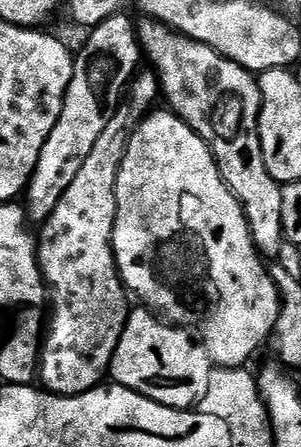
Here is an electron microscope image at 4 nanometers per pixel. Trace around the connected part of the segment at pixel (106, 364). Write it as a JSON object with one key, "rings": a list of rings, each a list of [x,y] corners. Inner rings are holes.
{"rings":[[[143,70],[132,79],[129,85],[129,96],[131,92],[131,105],[120,107],[118,111],[112,115],[111,120],[105,126],[104,132],[97,137],[97,142],[93,145],[93,151],[89,154],[89,158],[85,158],[85,162],[81,165],[81,170],[77,170],[77,178],[73,178],[73,183],[69,185],[69,190],[65,190],[65,194],[61,194],[61,202],[57,202],[57,206],[53,210],[53,214],[49,214],[49,218],[43,221],[37,232],[37,243],[39,245],[39,269],[43,271],[43,280],[47,284],[49,293],[49,309],[51,308],[51,316],[49,312],[49,328],[51,324],[51,333],[44,335],[41,340],[41,351],[39,353],[39,375],[38,383],[42,385],[46,391],[51,392],[54,396],[80,396],[82,392],[89,391],[90,388],[98,388],[104,383],[105,377],[111,371],[111,359],[117,350],[117,342],[121,342],[121,334],[125,330],[125,322],[131,314],[132,305],[127,304],[129,293],[119,277],[119,268],[115,265],[115,248],[111,244],[111,239],[115,233],[115,219],[117,218],[117,174],[119,167],[123,161],[123,157],[127,150],[127,142],[129,133],[143,119],[144,115],[152,111],[155,99],[160,99],[161,89],[159,81],[151,70]]]}

